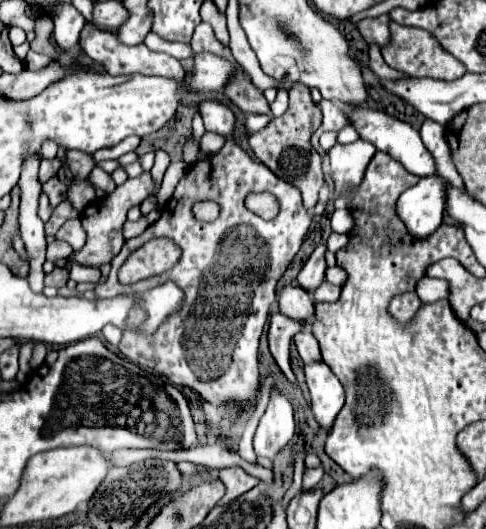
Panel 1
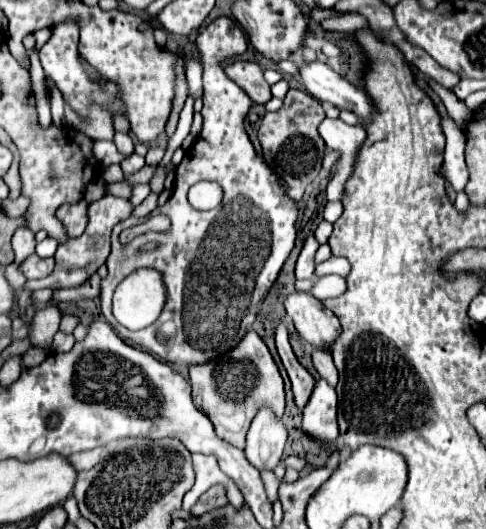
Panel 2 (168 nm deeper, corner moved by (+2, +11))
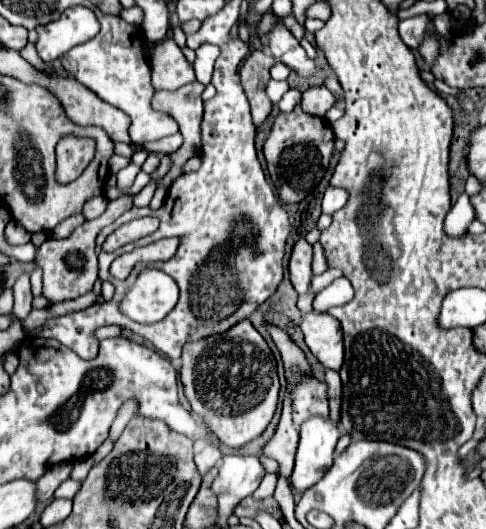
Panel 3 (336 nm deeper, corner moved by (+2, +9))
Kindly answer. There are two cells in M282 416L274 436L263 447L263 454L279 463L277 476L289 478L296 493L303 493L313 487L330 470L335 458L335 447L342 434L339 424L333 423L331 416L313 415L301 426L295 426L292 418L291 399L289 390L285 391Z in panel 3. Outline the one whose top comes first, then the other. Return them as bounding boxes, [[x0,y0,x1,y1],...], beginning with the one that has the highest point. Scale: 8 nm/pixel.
[[263,390,299,478],[289,415,342,493]]

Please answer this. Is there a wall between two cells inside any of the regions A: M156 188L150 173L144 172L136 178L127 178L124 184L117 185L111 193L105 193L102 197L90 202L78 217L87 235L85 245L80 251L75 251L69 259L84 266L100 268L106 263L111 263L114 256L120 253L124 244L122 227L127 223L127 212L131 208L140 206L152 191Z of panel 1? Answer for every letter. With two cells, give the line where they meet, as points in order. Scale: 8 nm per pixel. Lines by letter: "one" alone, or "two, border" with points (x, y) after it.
A: one

